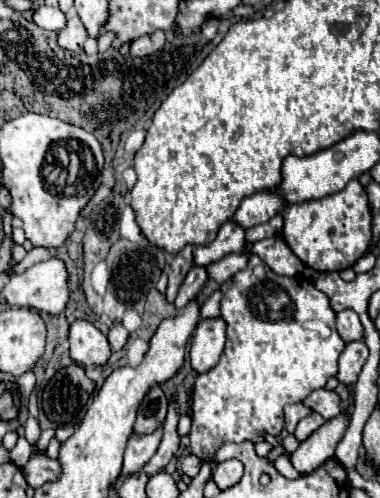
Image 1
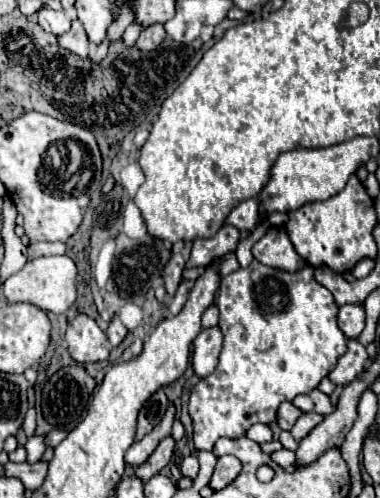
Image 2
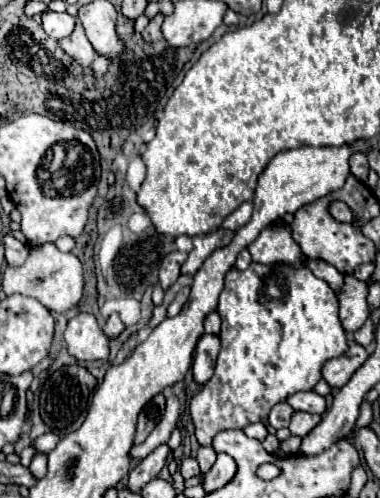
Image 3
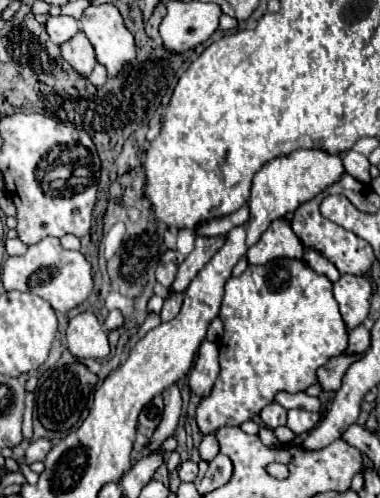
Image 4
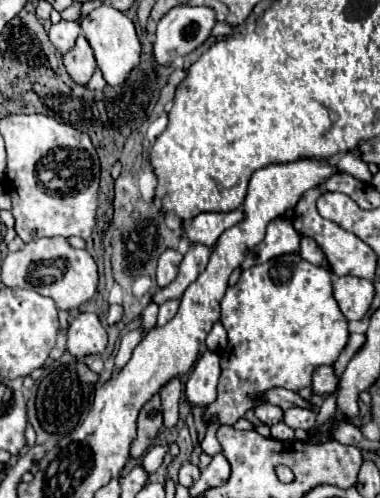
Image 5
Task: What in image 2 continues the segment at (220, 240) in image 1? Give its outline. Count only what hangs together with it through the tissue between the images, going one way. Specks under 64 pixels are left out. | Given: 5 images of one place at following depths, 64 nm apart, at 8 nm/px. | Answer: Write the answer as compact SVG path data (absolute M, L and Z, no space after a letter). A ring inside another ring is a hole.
M224 224L214 238L208 240L194 240L192 254L188 260L188 268L204 268L208 262L214 262L230 252L236 252L240 244L240 230L232 228L230 224Z

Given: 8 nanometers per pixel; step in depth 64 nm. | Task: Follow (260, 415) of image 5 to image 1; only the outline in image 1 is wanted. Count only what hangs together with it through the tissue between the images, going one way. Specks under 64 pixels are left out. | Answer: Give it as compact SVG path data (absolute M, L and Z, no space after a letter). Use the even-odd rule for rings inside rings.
M290 404L290 406L286 406L284 408L284 418L286 418L286 430L292 434L294 430L296 430L296 424L304 418L304 416L308 416L308 414L312 414L312 410L310 408L304 408L304 404Z

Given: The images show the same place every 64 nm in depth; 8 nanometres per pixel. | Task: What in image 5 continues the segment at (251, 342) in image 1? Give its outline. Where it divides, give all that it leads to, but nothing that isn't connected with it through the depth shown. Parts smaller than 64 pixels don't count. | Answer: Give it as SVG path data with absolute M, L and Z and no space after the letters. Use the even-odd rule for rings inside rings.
M284 254L284 256L272 258L272 260L264 262L264 264L258 264L258 266L252 266L252 268L244 270L242 276L240 276L240 280L226 290L226 296L224 296L224 300L222 300L222 316L220 316L220 322L224 324L224 328L226 328L226 332L228 332L228 344L226 344L226 346L222 348L222 352L220 352L222 374L220 374L220 380L218 380L218 396L216 396L216 400L214 400L212 404L208 404L208 406L204 408L202 422L204 422L206 426L208 426L210 420L214 420L214 418L216 418L220 424L230 424L230 426L232 426L234 422L238 422L240 418L244 418L244 414L246 414L248 410L254 410L256 406L260 406L260 404L264 402L264 392L268 392L268 390L272 390L272 388L276 388L276 386L282 386L282 388L286 388L286 390L302 390L302 388L310 386L310 384L312 384L312 372L314 372L316 368L324 366L324 364L334 364L334 362L338 360L340 352L344 350L346 342L348 342L348 322L346 322L346 318L342 316L342 312L340 312L340 308L338 308L338 304L336 304L336 300L334 300L334 296L332 296L332 272L330 272L328 268L318 268L318 266L306 262L300 254Z

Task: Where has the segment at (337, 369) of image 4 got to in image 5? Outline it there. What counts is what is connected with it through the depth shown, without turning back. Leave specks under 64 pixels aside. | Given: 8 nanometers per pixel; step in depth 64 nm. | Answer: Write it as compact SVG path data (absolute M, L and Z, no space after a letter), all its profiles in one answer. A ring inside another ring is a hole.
M332 364L320 366L314 370L312 388L314 388L314 394L334 394L338 390L338 376Z

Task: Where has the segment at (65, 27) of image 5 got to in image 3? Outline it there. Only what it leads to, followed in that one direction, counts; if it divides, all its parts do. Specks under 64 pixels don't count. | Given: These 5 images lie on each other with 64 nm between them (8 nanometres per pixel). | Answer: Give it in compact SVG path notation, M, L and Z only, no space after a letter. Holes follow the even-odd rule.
M46 10L46 12L42 14L44 32L46 32L48 36L52 36L54 40L62 40L64 36L68 36L68 34L74 30L74 24L76 24L76 18L70 16L70 14L66 14L66 12L58 14L58 12Z

